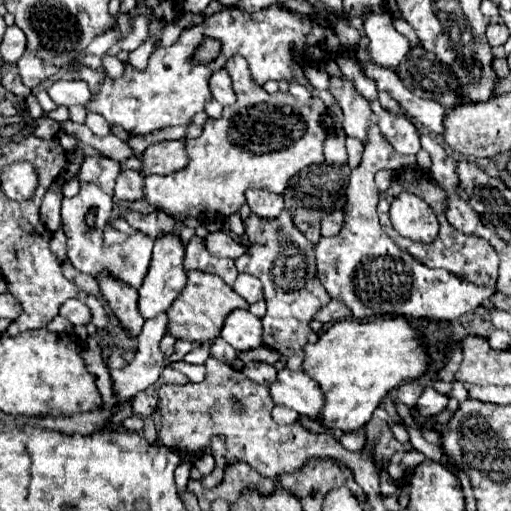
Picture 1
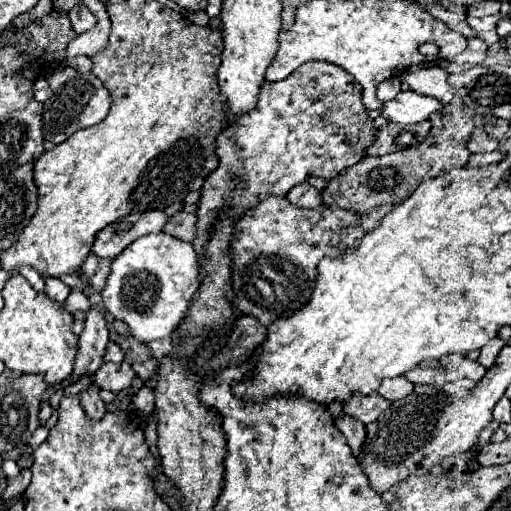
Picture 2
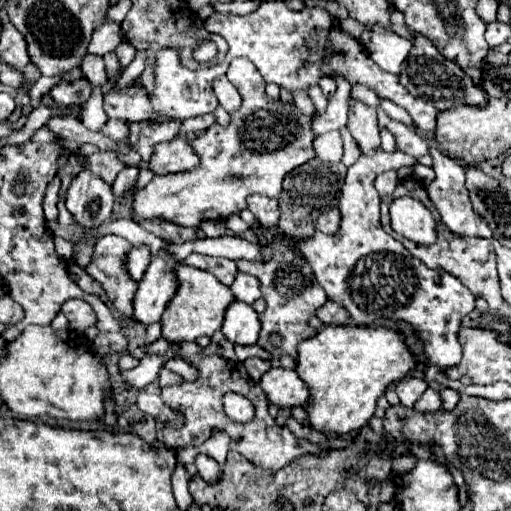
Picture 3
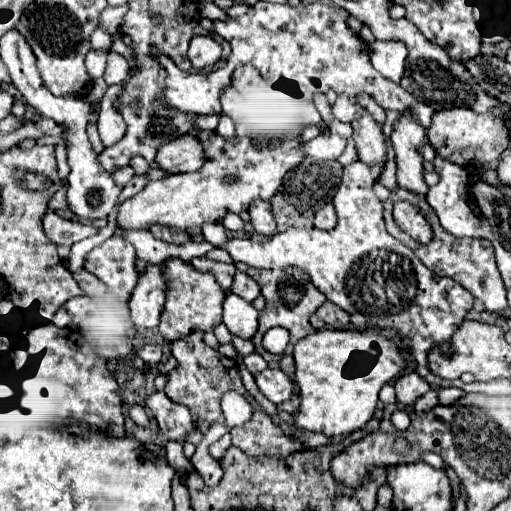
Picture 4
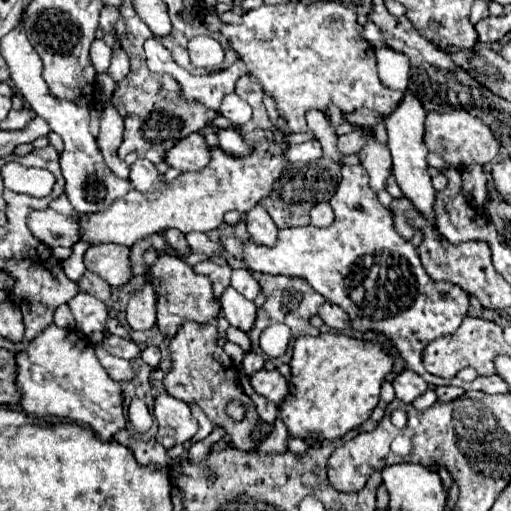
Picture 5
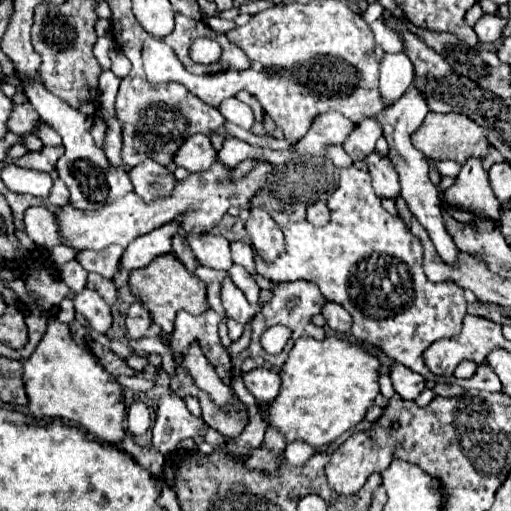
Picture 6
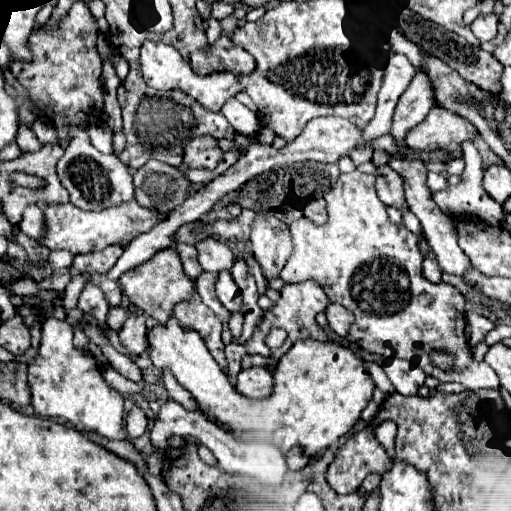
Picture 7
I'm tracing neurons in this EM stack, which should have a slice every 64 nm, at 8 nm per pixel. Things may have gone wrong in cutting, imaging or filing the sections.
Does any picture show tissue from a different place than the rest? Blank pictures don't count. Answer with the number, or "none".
2

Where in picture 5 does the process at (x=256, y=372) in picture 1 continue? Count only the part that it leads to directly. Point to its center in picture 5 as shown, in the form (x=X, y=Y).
(x=252, y=363)

